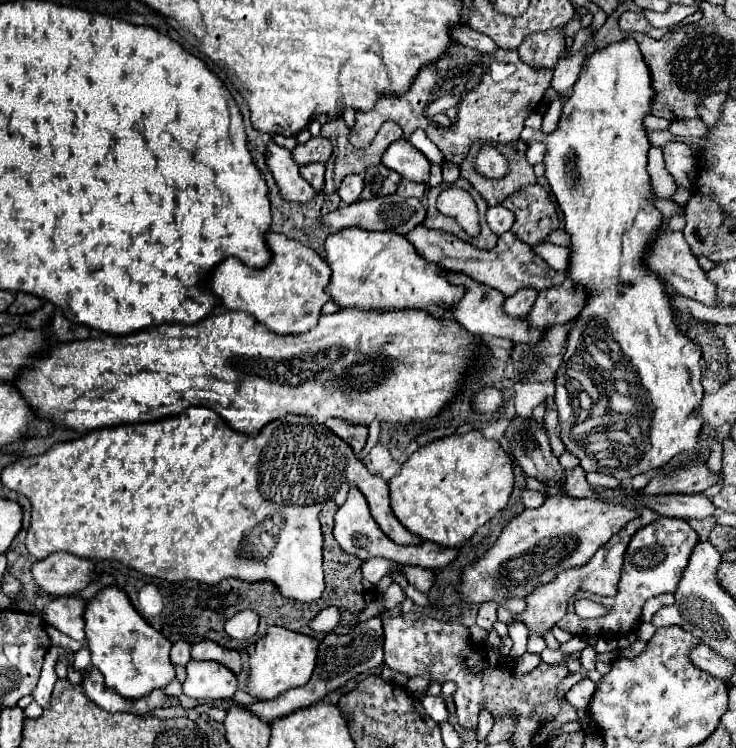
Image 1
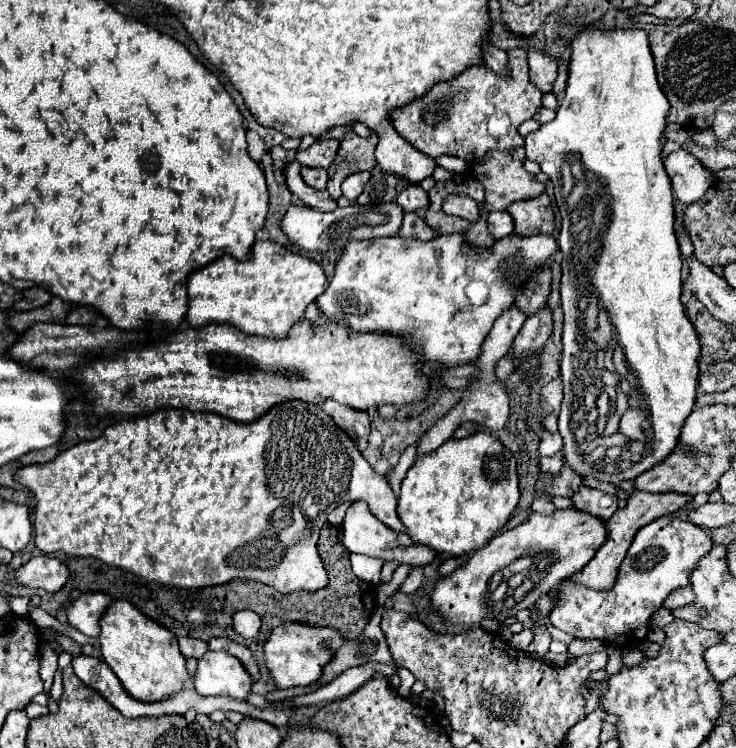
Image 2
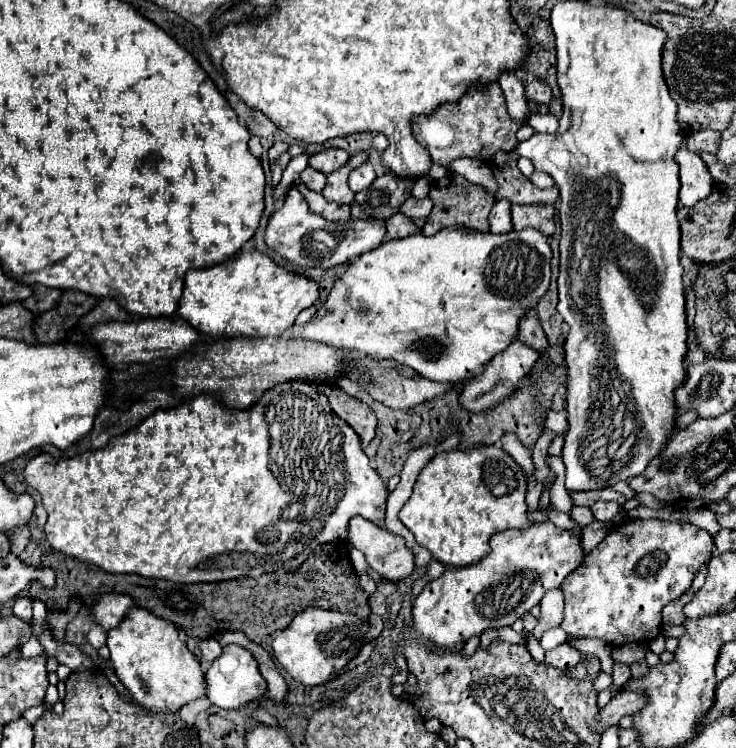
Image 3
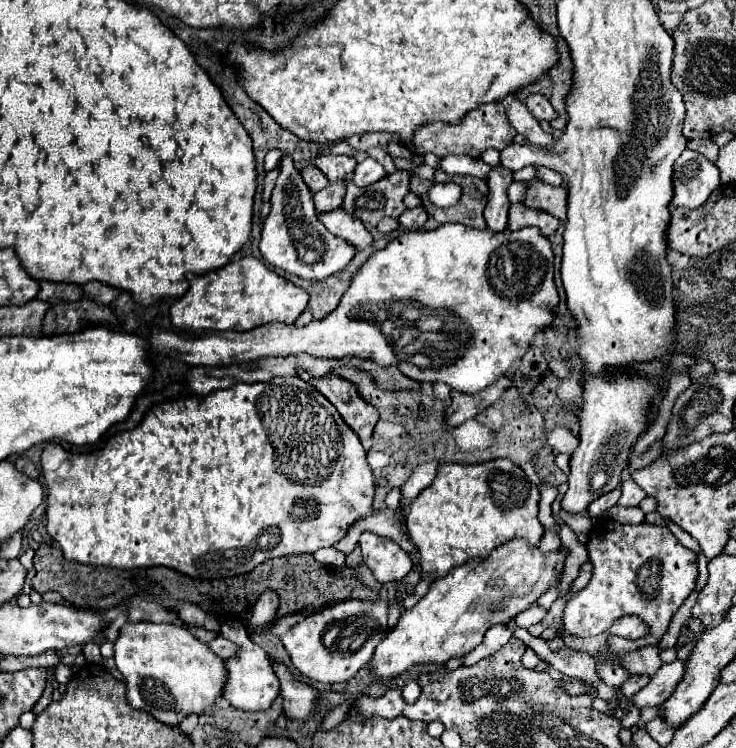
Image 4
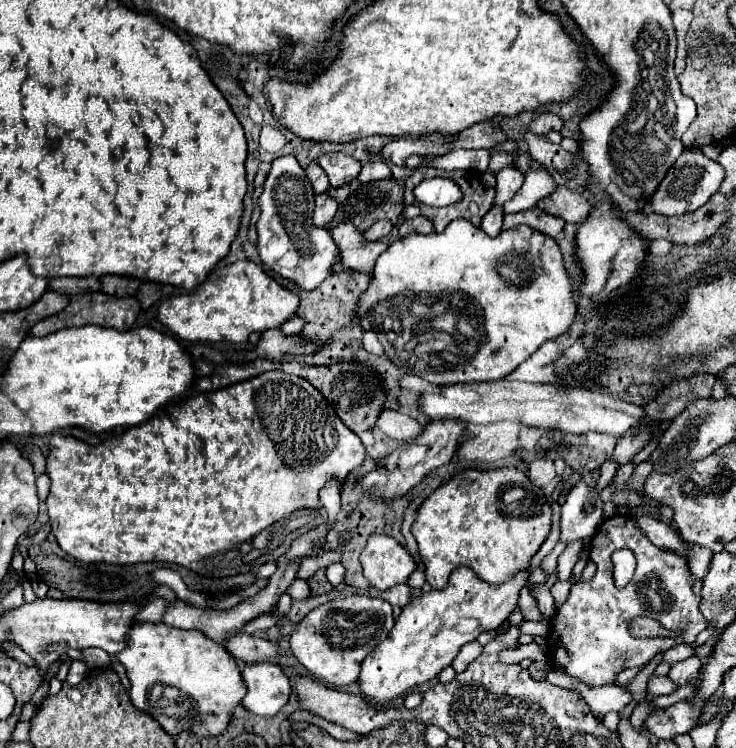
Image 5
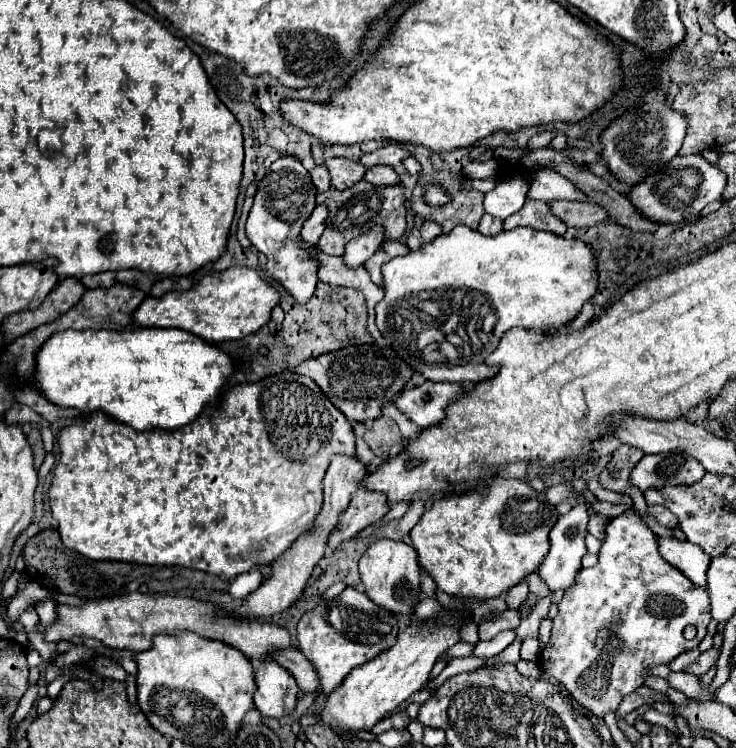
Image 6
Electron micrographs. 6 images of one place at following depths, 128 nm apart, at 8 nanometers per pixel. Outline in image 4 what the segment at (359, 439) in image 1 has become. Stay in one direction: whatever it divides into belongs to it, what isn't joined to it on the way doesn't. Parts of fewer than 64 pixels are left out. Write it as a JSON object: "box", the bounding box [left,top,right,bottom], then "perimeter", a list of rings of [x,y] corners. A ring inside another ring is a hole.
{"box":[312,374,378,438],"perimeter":[[[326,374],[322,378],[312,378],[312,384],[324,394],[340,414],[344,422],[360,436],[370,438],[378,422],[378,410],[364,402],[358,394],[358,386],[338,374]]]}

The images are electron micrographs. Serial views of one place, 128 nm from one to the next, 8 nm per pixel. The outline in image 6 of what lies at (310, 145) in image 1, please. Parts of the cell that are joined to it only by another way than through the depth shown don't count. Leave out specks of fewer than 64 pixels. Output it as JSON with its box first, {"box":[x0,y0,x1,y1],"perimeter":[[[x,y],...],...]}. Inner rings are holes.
{"box":[324,158,366,190],"perimeter":[[[330,158],[324,162],[324,166],[328,168],[332,176],[332,186],[336,190],[352,188],[352,184],[356,184],[366,174],[366,168],[360,162],[354,162],[348,158]]]}

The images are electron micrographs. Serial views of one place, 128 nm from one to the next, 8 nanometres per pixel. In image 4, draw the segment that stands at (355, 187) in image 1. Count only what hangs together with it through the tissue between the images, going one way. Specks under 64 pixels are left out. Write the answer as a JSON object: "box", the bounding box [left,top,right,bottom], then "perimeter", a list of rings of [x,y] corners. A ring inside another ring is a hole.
{"box":[352,158,386,188],"perimeter":[[[366,158],[364,162],[360,162],[360,164],[356,166],[356,170],[354,170],[354,174],[352,174],[352,182],[354,182],[356,186],[364,188],[364,186],[374,184],[376,180],[380,180],[380,178],[384,178],[384,176],[386,176],[386,172],[384,172],[382,164],[380,164],[378,160],[374,160],[374,158]]]}

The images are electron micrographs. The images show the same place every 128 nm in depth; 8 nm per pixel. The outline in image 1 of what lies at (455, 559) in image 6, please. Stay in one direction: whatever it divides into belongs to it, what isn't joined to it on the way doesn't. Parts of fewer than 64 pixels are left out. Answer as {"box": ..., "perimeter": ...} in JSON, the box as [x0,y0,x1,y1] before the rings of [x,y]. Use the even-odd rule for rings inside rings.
{"box":[388,430,514,548],"perimeter":[[[474,430],[420,446],[388,486],[392,512],[412,534],[446,548],[456,548],[508,506],[514,490],[514,468],[510,456],[496,440],[488,440],[482,432]]]}

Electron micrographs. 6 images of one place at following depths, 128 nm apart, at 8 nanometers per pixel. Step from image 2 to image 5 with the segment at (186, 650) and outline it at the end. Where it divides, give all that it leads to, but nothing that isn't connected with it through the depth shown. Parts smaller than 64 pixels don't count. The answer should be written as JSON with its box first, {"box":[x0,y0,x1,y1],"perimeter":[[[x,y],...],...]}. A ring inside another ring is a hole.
{"box":[226,634,280,664],"perimeter":[[[236,634],[226,642],[228,652],[246,664],[256,664],[260,660],[268,660],[268,662],[278,662],[280,660],[280,650],[274,642],[266,640],[266,638],[258,638],[252,634]]]}

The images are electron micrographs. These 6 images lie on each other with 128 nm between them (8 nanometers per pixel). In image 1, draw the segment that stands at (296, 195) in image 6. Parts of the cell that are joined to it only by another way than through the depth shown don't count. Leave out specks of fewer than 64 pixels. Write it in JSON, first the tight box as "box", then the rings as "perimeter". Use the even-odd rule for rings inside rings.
{"box":[320,194,426,234],"perimeter":[[[398,194],[384,196],[384,198],[372,198],[372,200],[358,200],[346,208],[338,208],[324,218],[320,218],[320,226],[328,228],[330,232],[340,232],[344,228],[360,228],[360,230],[370,230],[370,232],[396,232],[396,234],[406,234],[414,226],[418,226],[426,216],[426,208],[418,198],[402,198]]]}

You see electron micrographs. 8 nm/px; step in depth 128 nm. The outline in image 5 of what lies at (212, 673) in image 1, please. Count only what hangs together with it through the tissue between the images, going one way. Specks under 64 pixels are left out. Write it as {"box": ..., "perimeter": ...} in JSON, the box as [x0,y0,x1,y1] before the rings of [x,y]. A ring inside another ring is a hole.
{"box":[242,662,292,718],"perimeter":[[[272,662],[246,664],[242,678],[248,686],[248,694],[244,696],[242,704],[250,712],[262,718],[272,718],[288,704],[292,684],[278,664]]]}

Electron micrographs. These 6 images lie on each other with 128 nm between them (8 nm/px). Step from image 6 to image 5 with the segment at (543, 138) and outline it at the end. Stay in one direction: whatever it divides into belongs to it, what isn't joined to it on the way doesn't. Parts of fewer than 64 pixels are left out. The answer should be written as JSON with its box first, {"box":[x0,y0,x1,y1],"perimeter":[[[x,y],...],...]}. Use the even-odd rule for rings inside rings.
{"box":[530,114,562,136],"perimeter":[[[542,114],[530,124],[530,132],[546,136],[550,130],[554,130],[554,124],[562,124],[562,120],[558,120],[554,114]]]}

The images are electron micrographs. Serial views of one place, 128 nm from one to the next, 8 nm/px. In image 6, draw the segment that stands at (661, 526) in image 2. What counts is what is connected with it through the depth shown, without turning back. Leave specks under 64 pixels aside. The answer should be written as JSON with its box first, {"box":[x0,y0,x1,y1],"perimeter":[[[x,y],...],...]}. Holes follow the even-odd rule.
{"box":[540,510,710,718],"perimeter":[[[626,510],[624,514],[612,518],[606,526],[606,540],[600,548],[600,560],[594,568],[582,568],[576,586],[564,592],[564,598],[558,604],[558,614],[552,620],[552,636],[546,648],[540,652],[540,668],[546,676],[558,680],[570,698],[586,708],[592,716],[604,718],[604,714],[614,714],[622,698],[634,692],[638,686],[644,686],[648,668],[658,664],[670,664],[682,652],[698,648],[706,636],[710,624],[710,600],[704,588],[694,586],[682,572],[668,564],[658,548],[656,534],[644,524],[644,520],[634,512]],[[694,624],[698,634],[694,640],[686,640],[682,630]]]}

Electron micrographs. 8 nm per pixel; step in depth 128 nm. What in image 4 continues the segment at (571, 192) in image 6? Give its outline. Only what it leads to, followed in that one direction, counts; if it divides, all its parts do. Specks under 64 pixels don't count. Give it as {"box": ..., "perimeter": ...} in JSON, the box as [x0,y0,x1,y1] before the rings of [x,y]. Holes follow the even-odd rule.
{"box":[508,182,528,204],"perimeter":[[[512,182],[508,188],[508,200],[512,204],[522,204],[524,192],[528,192],[528,182]]]}

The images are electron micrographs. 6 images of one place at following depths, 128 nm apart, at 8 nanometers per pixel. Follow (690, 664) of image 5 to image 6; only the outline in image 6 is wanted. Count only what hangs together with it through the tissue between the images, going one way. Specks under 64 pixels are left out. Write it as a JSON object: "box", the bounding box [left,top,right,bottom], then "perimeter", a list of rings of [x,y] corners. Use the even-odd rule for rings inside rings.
{"box":[686,646,720,674],"perimeter":[[[712,646],[710,650],[702,652],[700,658],[698,658],[690,668],[686,668],[686,672],[692,672],[692,674],[706,674],[706,672],[716,664],[718,656],[720,656],[720,650]]]}

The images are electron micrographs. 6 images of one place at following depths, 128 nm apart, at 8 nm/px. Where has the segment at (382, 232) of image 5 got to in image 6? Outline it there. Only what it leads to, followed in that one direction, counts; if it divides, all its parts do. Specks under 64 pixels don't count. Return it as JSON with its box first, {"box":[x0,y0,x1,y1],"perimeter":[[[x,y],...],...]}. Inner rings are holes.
{"box":[344,226,384,268],"perimeter":[[[374,226],[370,230],[366,230],[364,234],[360,234],[358,238],[350,240],[344,248],[344,264],[348,268],[360,268],[366,264],[366,260],[372,258],[372,254],[376,254],[380,250],[384,236],[382,236],[382,228]]]}

